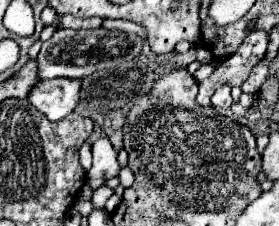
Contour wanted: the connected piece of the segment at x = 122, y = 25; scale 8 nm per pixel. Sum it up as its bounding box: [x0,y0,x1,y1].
[102,19,147,39]

